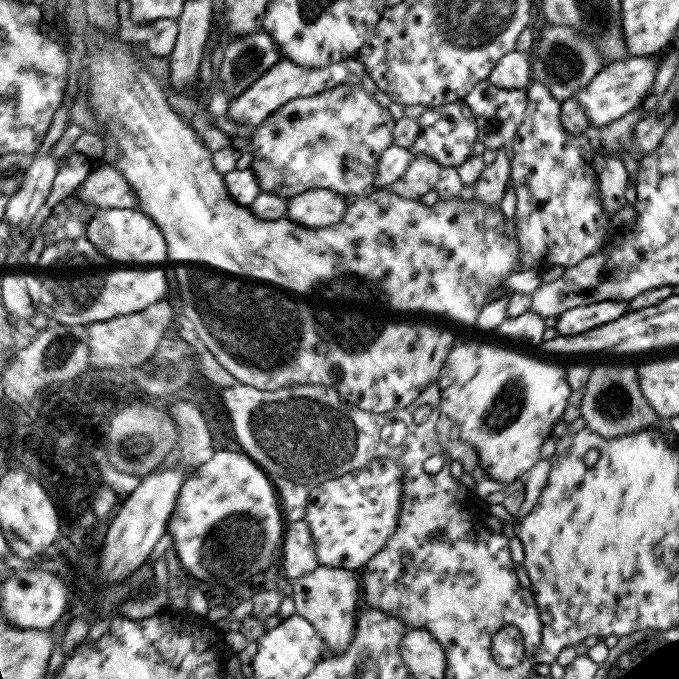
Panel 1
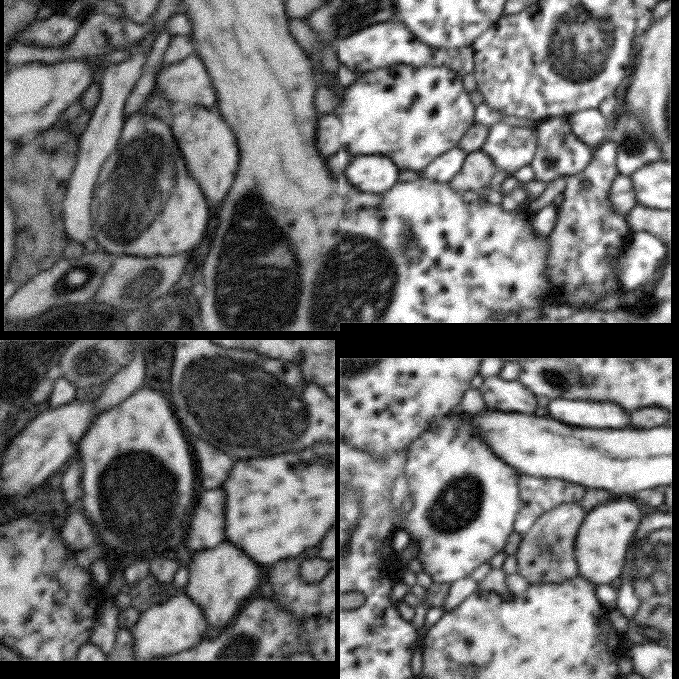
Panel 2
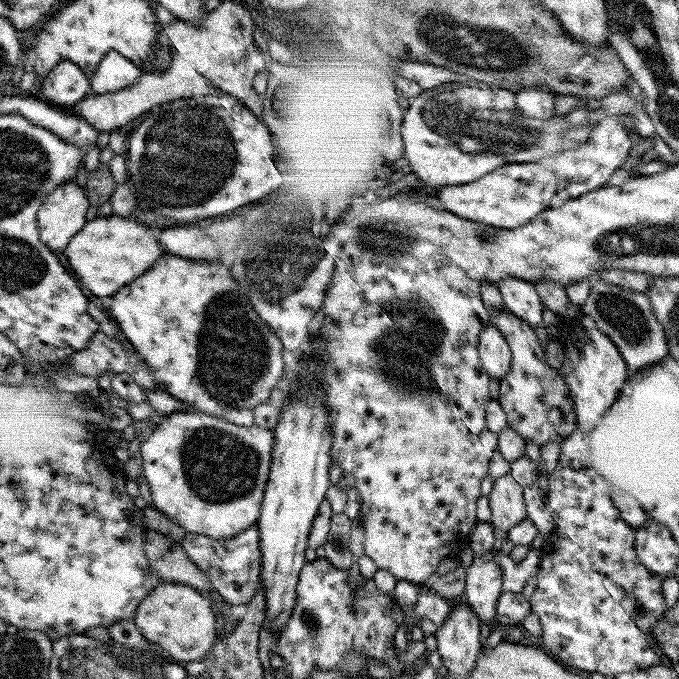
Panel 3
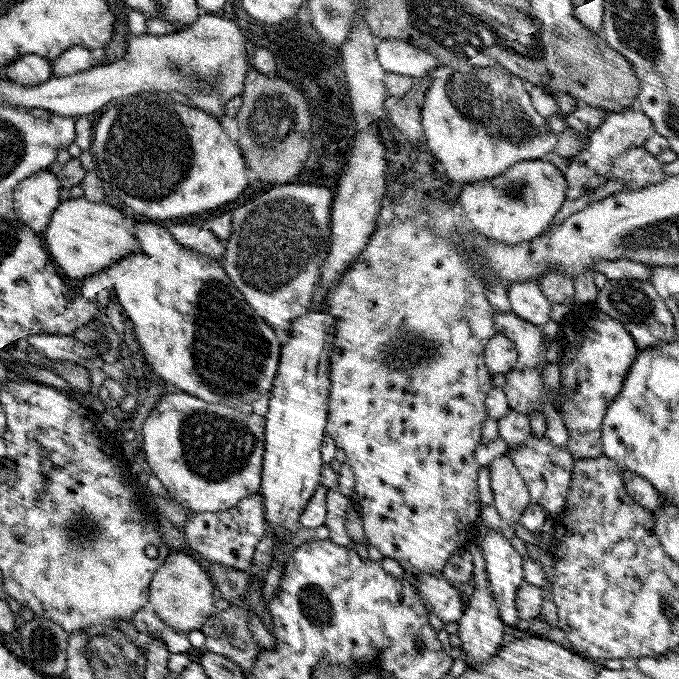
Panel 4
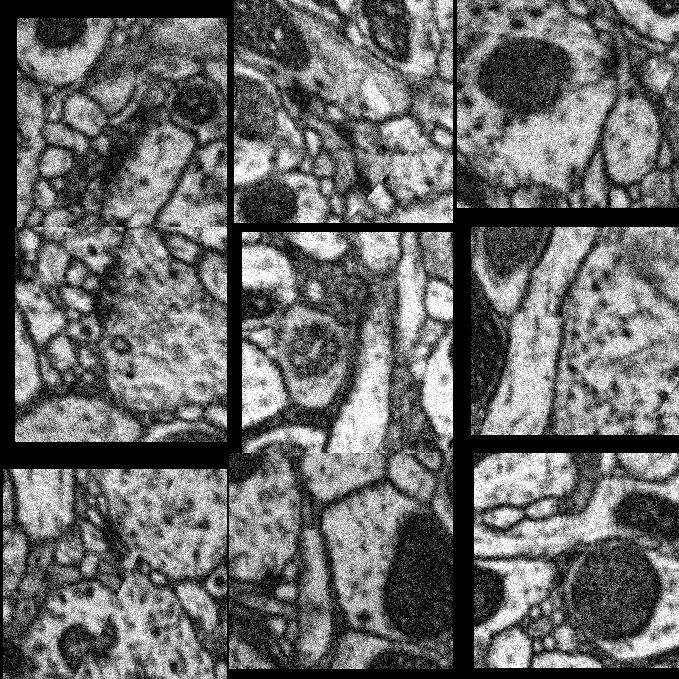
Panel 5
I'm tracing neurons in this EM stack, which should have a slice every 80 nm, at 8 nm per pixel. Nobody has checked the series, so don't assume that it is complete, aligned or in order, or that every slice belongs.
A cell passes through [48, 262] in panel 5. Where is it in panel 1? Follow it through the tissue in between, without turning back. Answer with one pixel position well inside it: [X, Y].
[422, 175]

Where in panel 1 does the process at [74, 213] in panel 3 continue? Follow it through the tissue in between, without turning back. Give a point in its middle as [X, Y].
[285, 653]

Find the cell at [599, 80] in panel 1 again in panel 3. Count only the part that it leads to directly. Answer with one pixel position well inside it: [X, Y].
[458, 642]

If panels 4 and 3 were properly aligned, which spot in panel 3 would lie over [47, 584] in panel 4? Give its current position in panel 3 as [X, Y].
[32, 601]

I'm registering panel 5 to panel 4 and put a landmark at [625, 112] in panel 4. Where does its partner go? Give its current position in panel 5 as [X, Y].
[386, 123]

